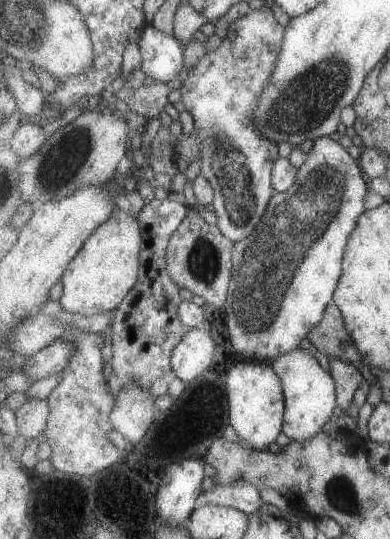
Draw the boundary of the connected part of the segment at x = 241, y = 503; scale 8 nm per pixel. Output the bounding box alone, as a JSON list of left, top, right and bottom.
[196,483,264,515]

